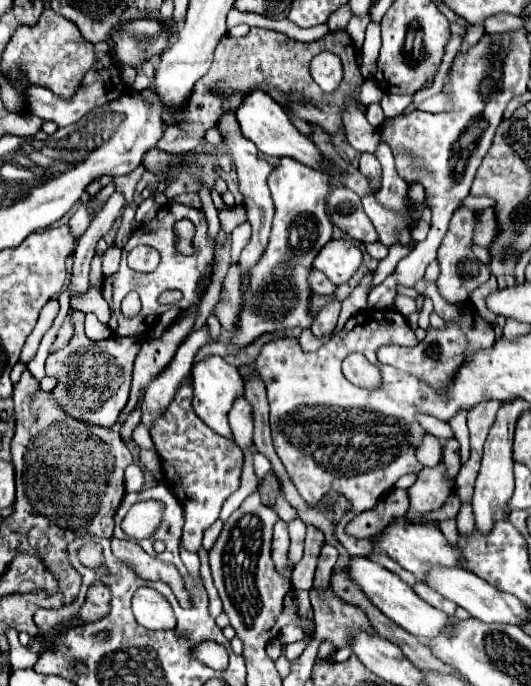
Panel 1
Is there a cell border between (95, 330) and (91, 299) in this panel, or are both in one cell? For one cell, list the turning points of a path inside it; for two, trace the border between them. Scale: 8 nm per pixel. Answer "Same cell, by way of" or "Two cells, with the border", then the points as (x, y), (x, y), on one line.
Two cells, with the border (86, 313), (94, 313), (103, 325), (108, 325)

